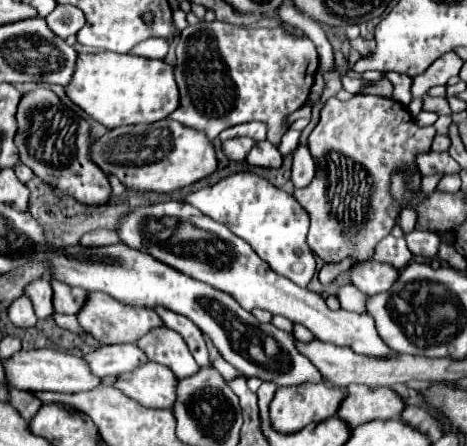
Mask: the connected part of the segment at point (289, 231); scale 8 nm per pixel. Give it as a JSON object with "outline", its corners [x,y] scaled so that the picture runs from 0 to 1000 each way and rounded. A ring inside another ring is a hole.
{"outline":[[[505,388],[463,415],[437,419],[398,442],[398,455],[428,469],[437,482],[484,504],[501,527],[535,545],[535,554],[561,576],[591,612],[621,621],[634,639],[660,643],[677,612],[672,567],[655,545],[660,527],[660,478],[655,469],[617,433],[587,419],[557,392]]]}

